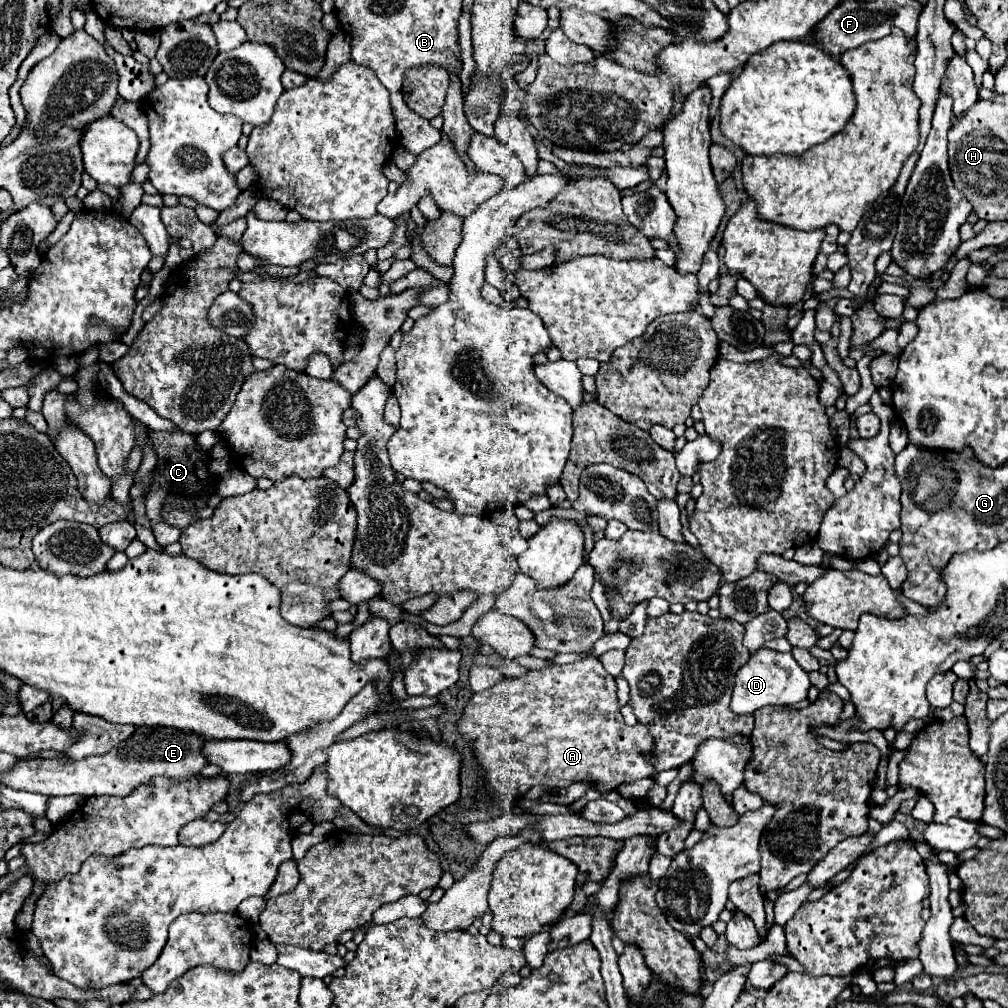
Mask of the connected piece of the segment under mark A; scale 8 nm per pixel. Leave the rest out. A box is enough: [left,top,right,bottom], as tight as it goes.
[458,658,652,798]

